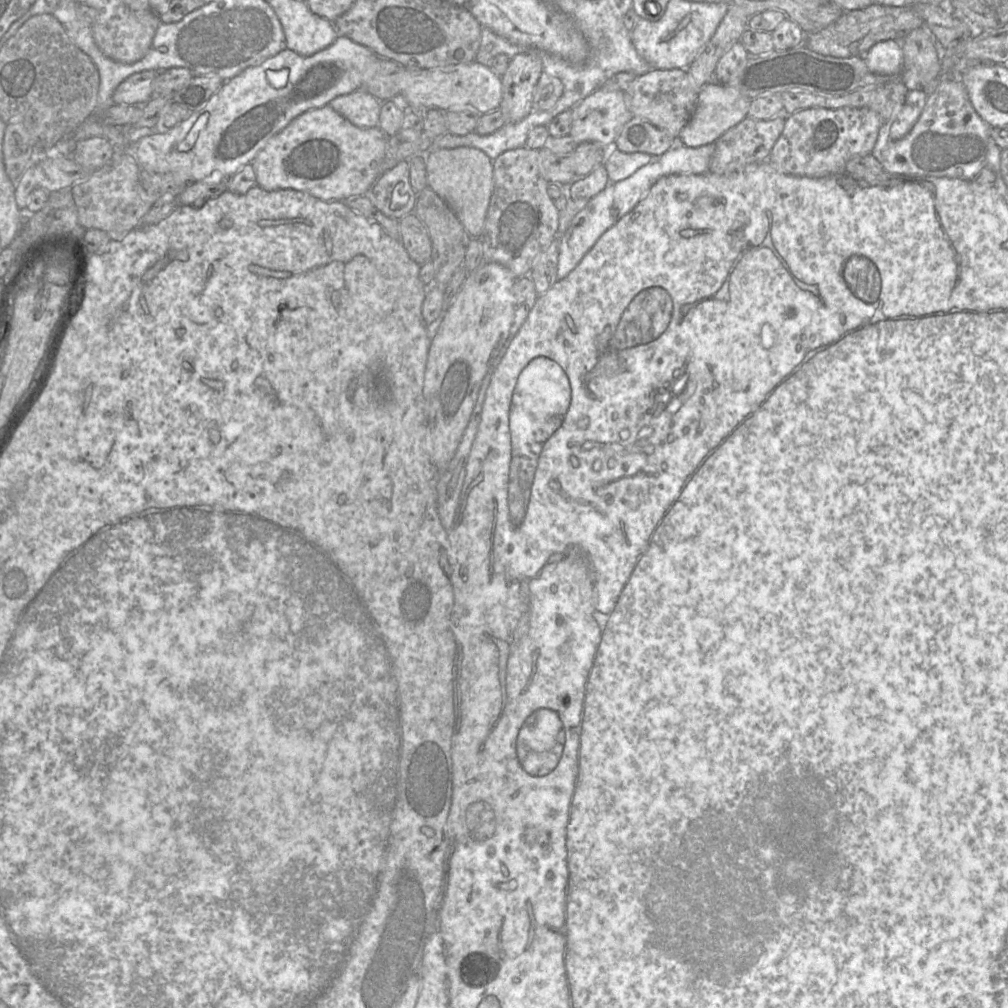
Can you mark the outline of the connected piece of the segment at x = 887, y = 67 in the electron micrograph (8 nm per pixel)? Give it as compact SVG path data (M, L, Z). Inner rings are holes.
M885 40L872 46L863 56L869 70L879 75L899 75L904 69L900 41Z

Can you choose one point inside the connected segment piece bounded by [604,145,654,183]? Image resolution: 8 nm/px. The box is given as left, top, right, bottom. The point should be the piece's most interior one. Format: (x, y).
(619, 165)

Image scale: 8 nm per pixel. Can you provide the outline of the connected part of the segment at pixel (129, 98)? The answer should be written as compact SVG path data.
M146 70L127 77L115 89L114 103L143 107L152 98L152 82L157 74L157 71Z

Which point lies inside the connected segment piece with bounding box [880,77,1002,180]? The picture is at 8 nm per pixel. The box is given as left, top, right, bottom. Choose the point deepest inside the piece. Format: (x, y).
(950, 140)

